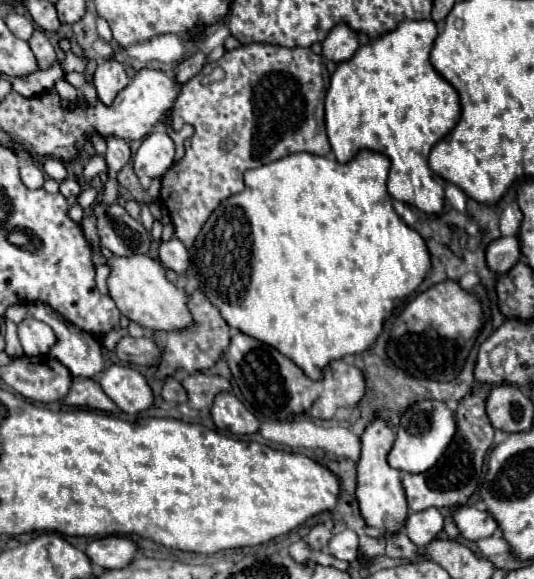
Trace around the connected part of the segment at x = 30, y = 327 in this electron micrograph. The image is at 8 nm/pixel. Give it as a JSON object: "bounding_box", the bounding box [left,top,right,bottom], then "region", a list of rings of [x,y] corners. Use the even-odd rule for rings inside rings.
{"bounding_box":[18,315,56,355],"region":[[[28,315],[18,325],[18,337],[26,355],[46,355],[56,343],[54,331],[46,323],[34,319],[32,315]]]}

